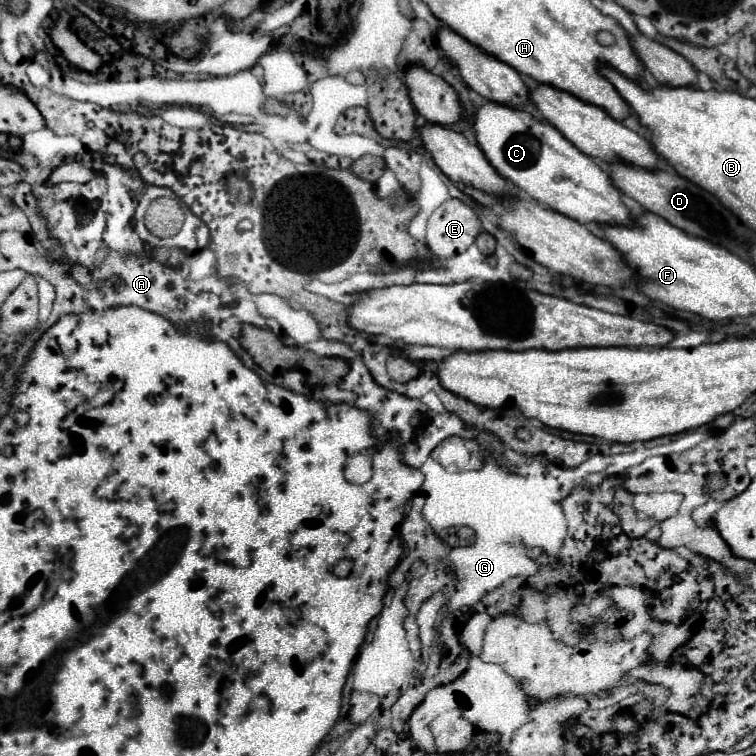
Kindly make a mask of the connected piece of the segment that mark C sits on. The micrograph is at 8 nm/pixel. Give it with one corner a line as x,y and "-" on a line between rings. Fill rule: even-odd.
495,101
477,107
473,119
475,137
487,161
503,179
511,181
531,199
581,223
619,225
631,221
629,209
621,203
621,193
609,185
609,175
591,157
565,141
553,125
545,125
525,109

